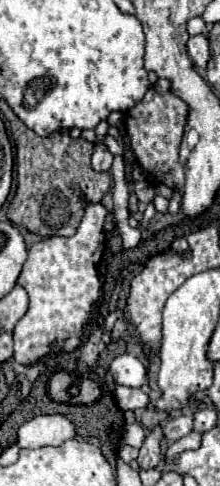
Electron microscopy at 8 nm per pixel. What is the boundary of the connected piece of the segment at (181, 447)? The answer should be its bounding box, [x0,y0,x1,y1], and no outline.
[167,432,201,458]

